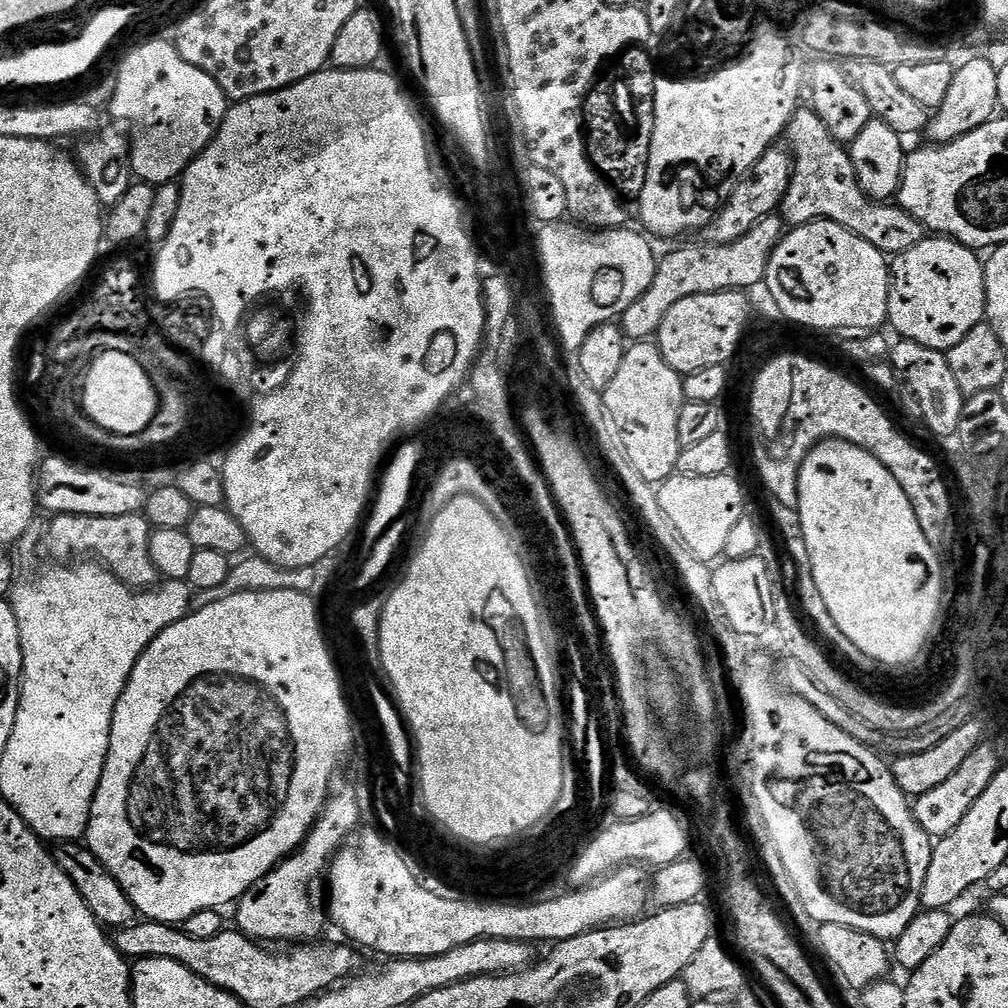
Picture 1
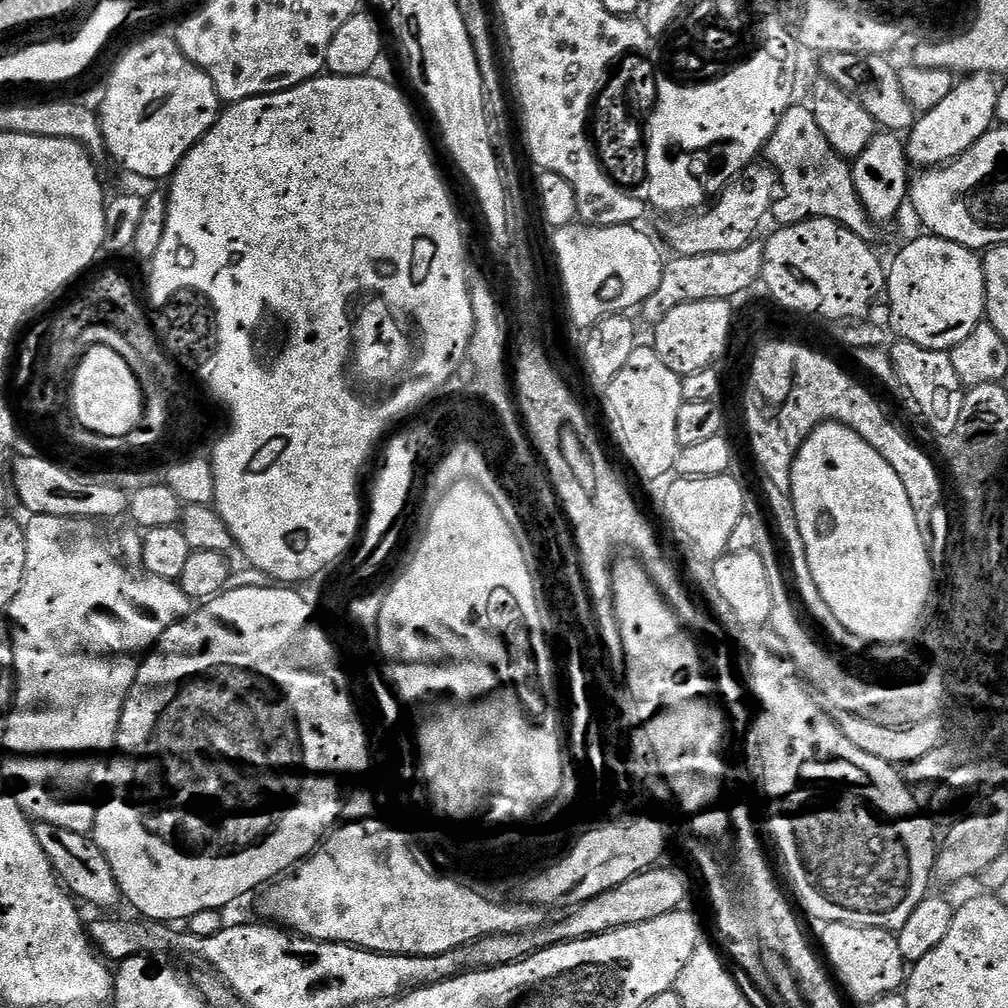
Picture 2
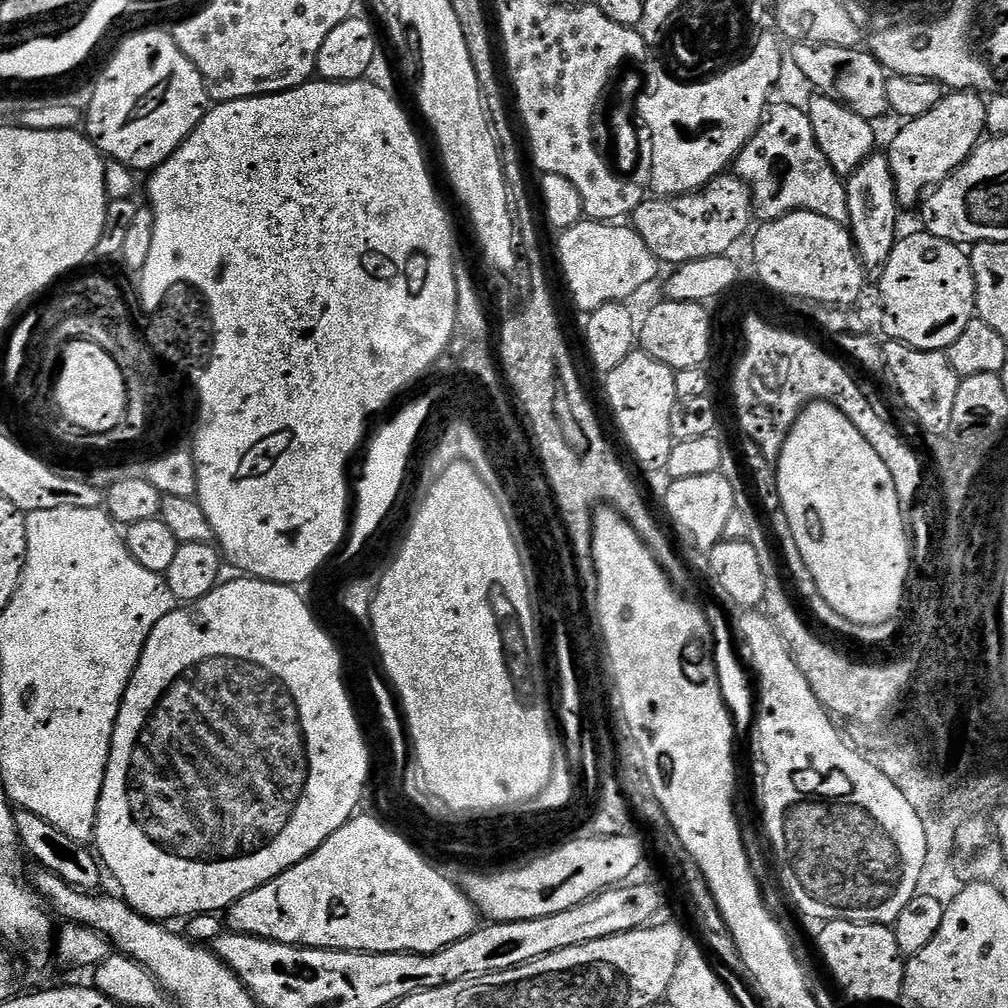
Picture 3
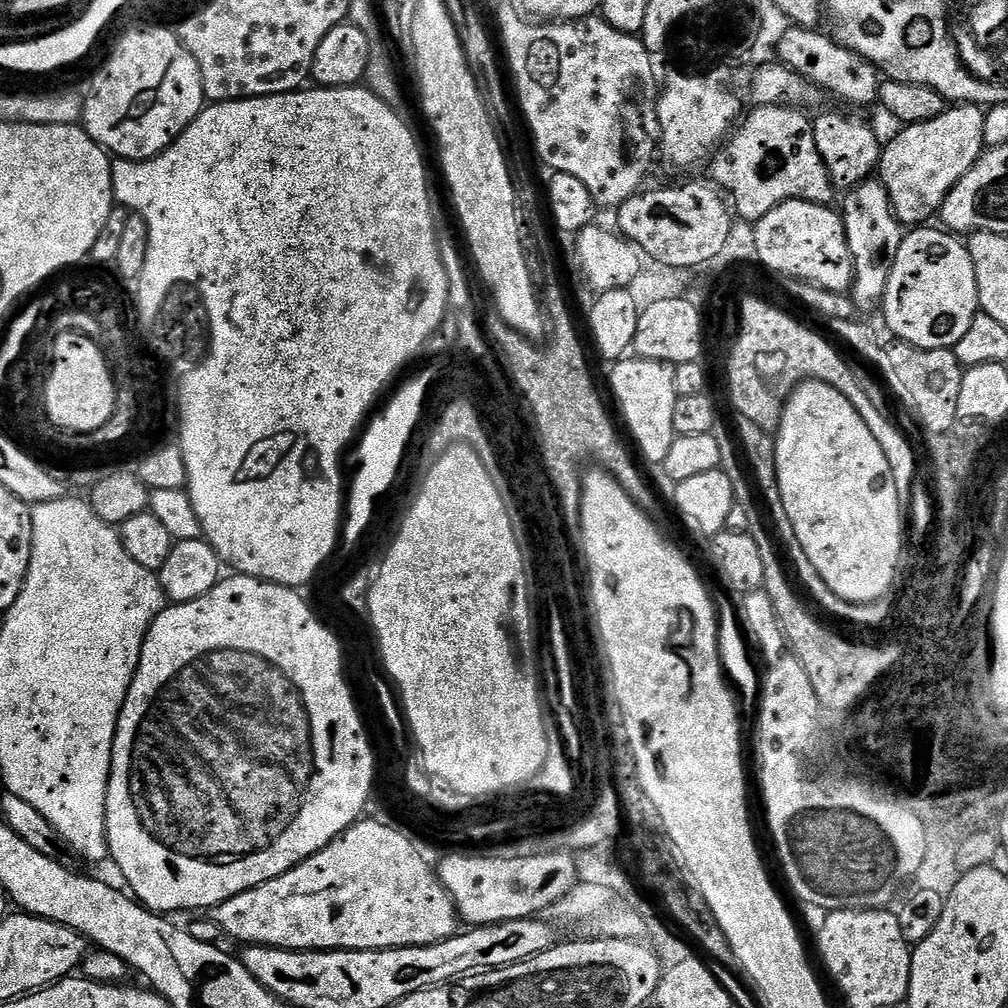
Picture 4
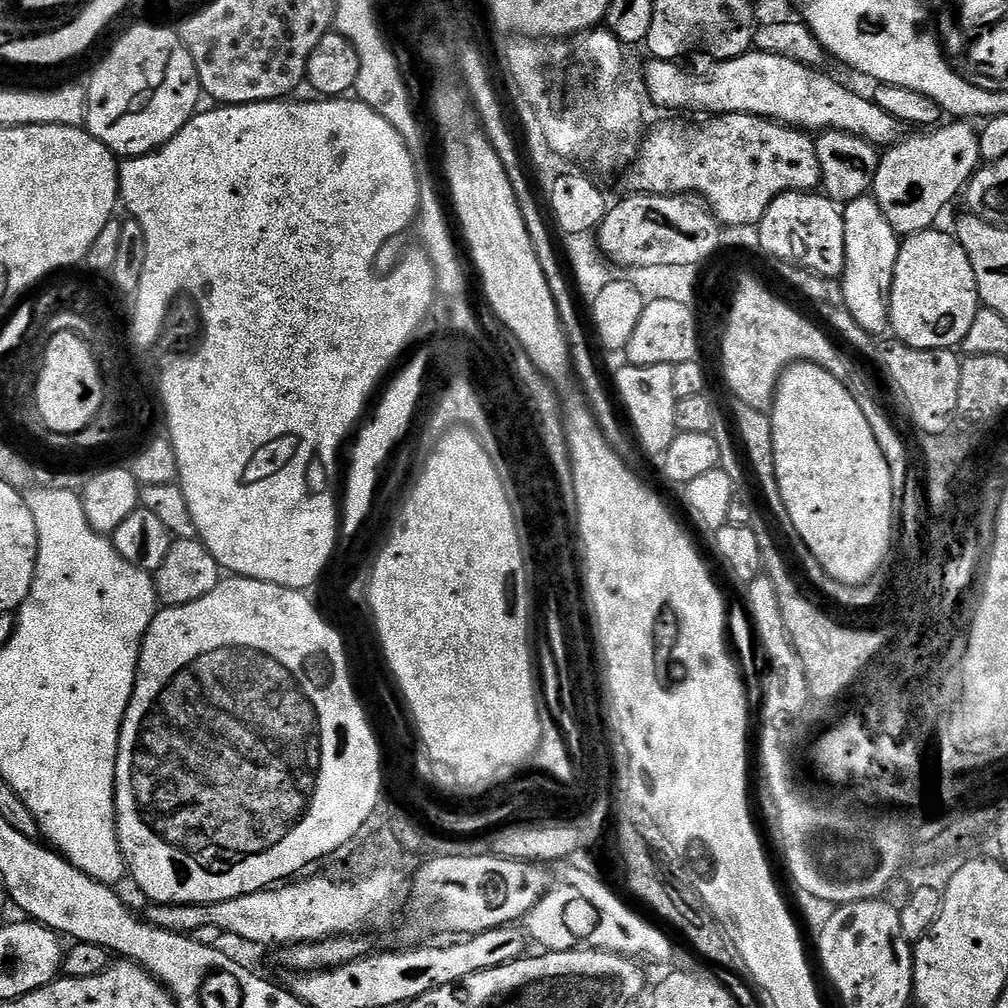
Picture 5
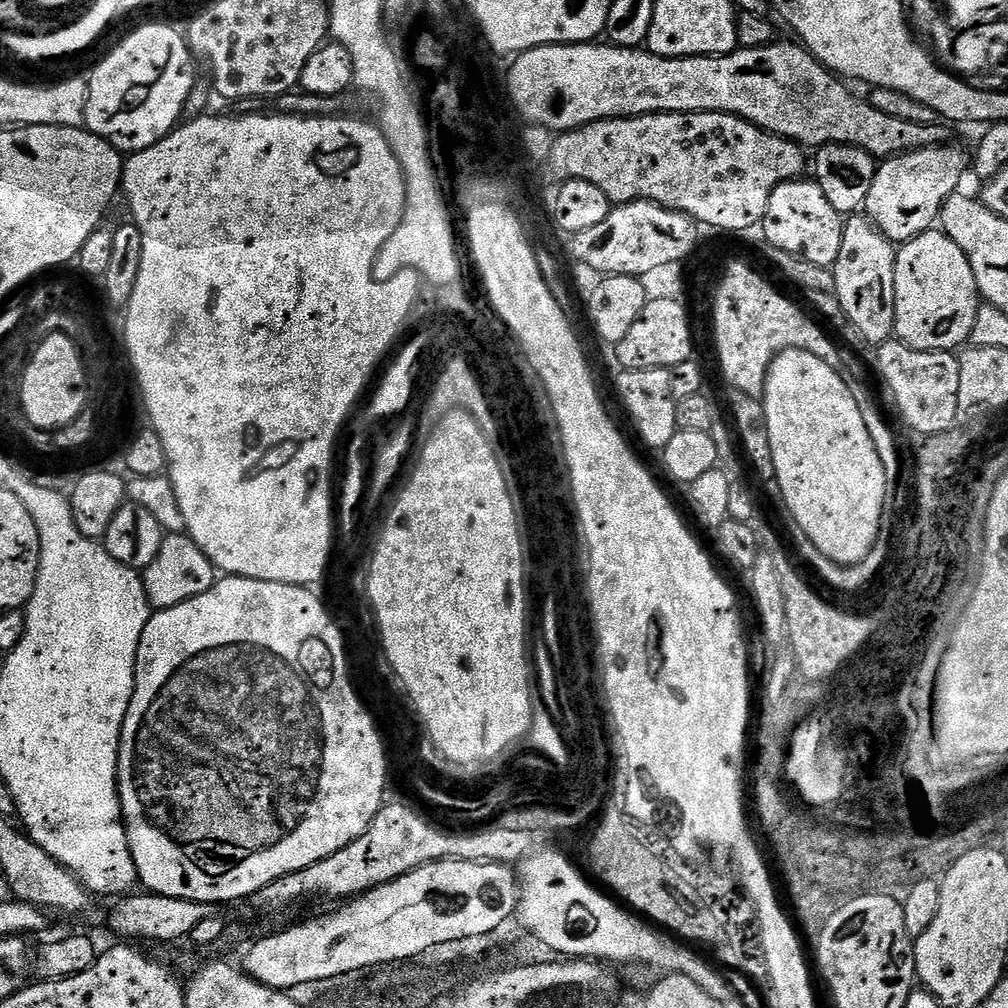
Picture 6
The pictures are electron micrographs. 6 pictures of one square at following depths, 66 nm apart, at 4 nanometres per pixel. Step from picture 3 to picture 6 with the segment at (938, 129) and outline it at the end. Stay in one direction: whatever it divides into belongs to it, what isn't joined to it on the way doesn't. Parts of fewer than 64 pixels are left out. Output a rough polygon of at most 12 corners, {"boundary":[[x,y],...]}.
{"boundary":[[923,148],[877,167],[862,209],[899,246],[929,231],[970,160]]}

